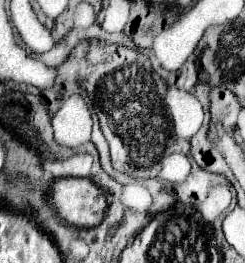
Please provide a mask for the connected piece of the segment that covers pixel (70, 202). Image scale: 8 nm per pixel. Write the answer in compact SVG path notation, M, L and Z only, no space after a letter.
M58 179L52 183L52 203L66 225L78 229L98 227L106 217L106 193L92 179Z

